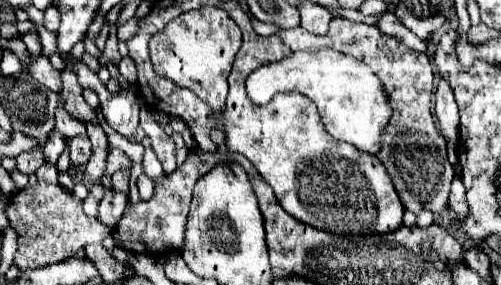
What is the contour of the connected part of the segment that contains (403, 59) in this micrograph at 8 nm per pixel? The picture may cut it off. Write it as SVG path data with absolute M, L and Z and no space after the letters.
M338 17L330 21L330 31L326 39L330 49L354 55L368 67L376 69L376 75L388 93L388 105L392 105L392 121L388 121L384 133L380 135L382 147L380 155L376 157L382 161L390 179L394 181L402 205L414 215L424 209L432 211L434 215L442 213L448 207L448 193L454 171L448 161L446 141L440 135L432 117L434 67L430 57L426 53L408 49L404 43L384 35L374 25L352 23Z

